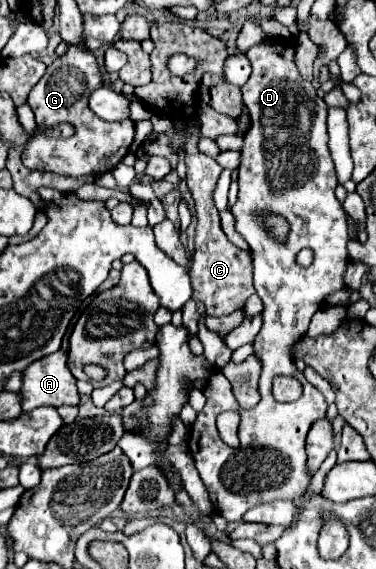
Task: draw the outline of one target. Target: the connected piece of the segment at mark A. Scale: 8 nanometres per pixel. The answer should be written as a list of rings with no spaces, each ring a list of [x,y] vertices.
[[[58,350],[50,356],[44,356],[36,362],[32,362],[22,376],[22,410],[24,412],[32,412],[38,406],[78,406],[80,404],[80,394],[76,390],[76,378],[70,374],[70,370],[66,368],[66,352]]]

